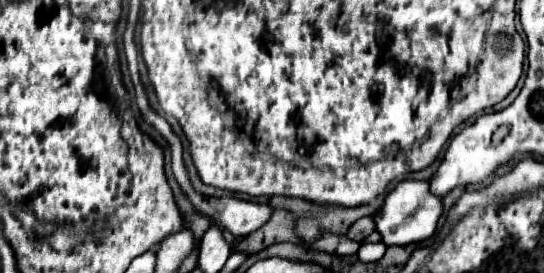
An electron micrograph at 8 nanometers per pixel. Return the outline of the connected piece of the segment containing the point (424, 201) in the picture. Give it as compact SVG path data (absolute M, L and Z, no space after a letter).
M402 181L398 183L386 197L378 213L372 215L376 231L382 235L382 243L386 247L392 245L412 245L426 241L434 235L438 219L442 215L442 201L440 197L432 195L426 181Z

